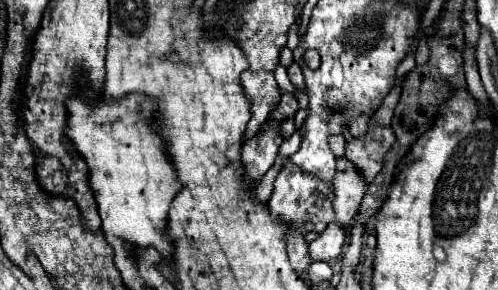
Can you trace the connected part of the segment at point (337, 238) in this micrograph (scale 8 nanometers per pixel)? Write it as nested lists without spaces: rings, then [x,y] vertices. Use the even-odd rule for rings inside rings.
[[[330,223],[326,231],[320,233],[316,241],[310,243],[310,257],[312,261],[332,261],[340,255],[342,245],[346,239],[346,227],[340,227],[340,223]]]

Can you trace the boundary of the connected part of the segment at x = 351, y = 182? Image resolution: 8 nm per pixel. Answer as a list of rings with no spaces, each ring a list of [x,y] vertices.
[[[340,157],[336,161],[336,179],[334,179],[334,211],[336,211],[336,221],[348,225],[348,221],[356,215],[362,197],[366,193],[364,179],[360,179],[360,173],[352,163],[346,161],[346,157]]]

